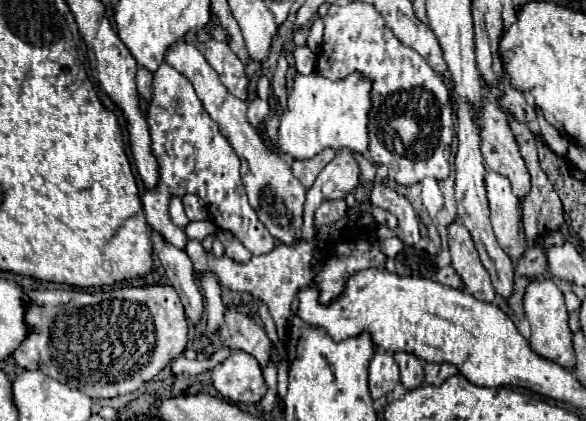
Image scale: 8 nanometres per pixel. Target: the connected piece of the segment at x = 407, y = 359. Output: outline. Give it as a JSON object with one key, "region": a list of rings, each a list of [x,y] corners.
{"region":[[[396,352],[394,360],[400,366],[400,380],[406,390],[414,390],[424,382],[424,364],[420,358],[408,352]]]}

